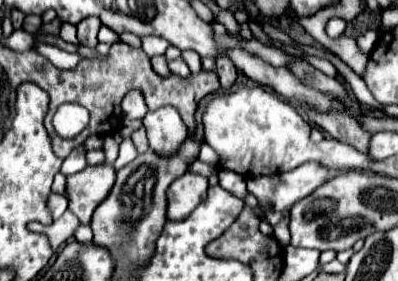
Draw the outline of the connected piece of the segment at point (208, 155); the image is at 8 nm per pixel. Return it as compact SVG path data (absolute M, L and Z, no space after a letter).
M203 142L201 144L201 150L199 150L199 160L201 162L207 162L209 166L213 166L213 168L217 168L217 162L219 162L219 158L217 158L217 154Z

